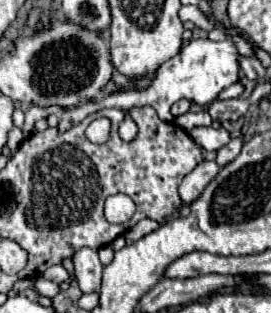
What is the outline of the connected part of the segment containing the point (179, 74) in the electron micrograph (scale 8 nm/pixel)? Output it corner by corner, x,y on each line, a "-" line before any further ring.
209,38
191,40
181,48
177,56
173,56
173,60
167,60
157,70
157,80
153,80
153,84
145,92
123,92
111,98
103,98
101,102
109,102
107,108
121,108
125,112
135,106
153,106
161,120
171,122
171,106
177,100
187,98
201,106
211,104
223,88
239,80
239,72
241,72
239,50
233,40
221,40
221,42
213,42

